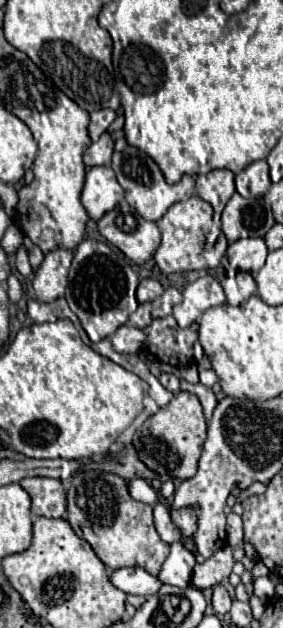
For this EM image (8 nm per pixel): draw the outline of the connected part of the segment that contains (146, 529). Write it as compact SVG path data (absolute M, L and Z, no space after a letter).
M77 473L67 489L67 521L109 569L143 567L151 575L159 575L161 565L169 555L169 543L161 541L155 531L153 509L135 501L129 495L127 481L115 473Z

